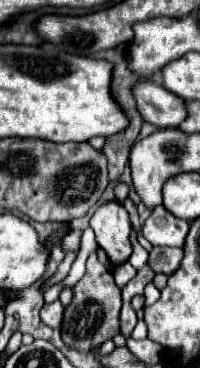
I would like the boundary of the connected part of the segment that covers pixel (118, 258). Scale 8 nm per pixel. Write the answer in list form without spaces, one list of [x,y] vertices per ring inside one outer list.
[[[118,202],[102,204],[96,214],[90,220],[90,226],[96,234],[98,248],[104,250],[108,264],[112,270],[128,262],[132,254],[132,242],[130,242],[130,220],[128,212]]]

